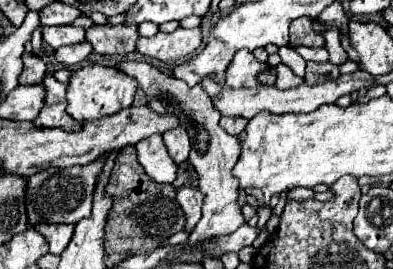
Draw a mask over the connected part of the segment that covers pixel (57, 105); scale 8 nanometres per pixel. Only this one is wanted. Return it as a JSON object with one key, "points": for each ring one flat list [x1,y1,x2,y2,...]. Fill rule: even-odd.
{"points":[[46,75,44,79,46,87,46,103,40,111,40,115,34,119,36,127,62,127,66,131,78,131,82,123,72,119,66,113,66,83,60,83,54,75]]}

